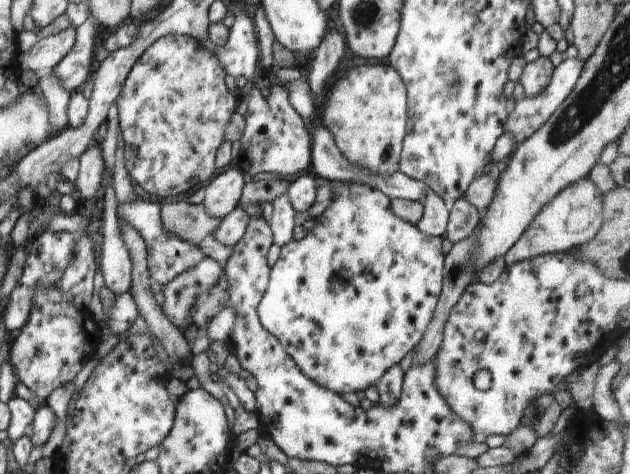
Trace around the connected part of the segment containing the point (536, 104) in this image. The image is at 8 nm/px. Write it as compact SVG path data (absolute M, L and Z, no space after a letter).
M579 58L565 59L554 67L548 84L534 96L525 96L515 104L515 109L504 121L504 132L510 133L517 144L531 137L546 121L556 112L556 109L567 99L571 90L575 87L576 81L579 79L583 71L585 62Z

